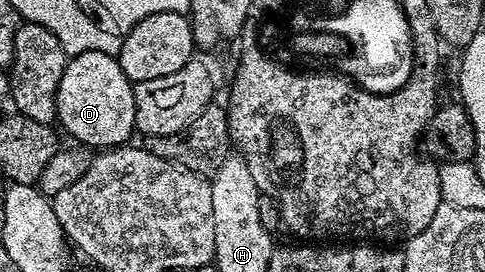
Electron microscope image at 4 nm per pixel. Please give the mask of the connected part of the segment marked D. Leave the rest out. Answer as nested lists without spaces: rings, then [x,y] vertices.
[[[83,52],[71,57],[58,86],[56,120],[78,143],[89,144],[92,150],[111,150],[127,145],[136,132],[134,84],[122,70],[119,59],[105,52]]]

